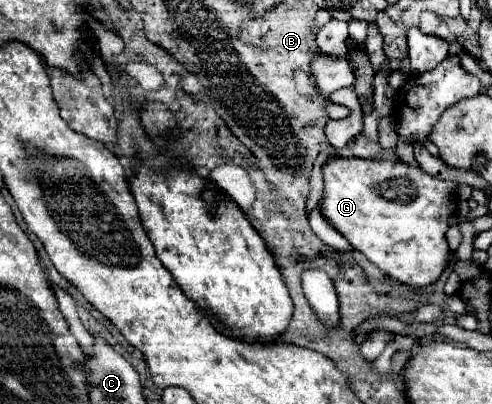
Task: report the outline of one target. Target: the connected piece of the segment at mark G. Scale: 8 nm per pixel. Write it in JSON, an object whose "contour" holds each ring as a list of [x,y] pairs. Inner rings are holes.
{"contour":[[[332,157],[328,159],[324,165],[322,165],[322,177],[324,177],[324,193],[322,193],[322,199],[320,199],[320,211],[324,215],[324,219],[328,219],[328,223],[338,231],[342,233],[350,245],[360,251],[362,255],[368,257],[368,261],[372,261],[384,275],[400,281],[400,283],[406,283],[406,285],[412,285],[412,287],[422,287],[422,285],[430,285],[434,283],[442,269],[448,265],[448,243],[446,243],[446,229],[450,227],[448,223],[448,217],[456,211],[456,183],[454,181],[440,181],[440,179],[434,179],[430,177],[428,173],[424,173],[422,169],[416,169],[416,167],[410,167],[402,161],[374,161],[374,159],[360,159],[360,157]]]}

